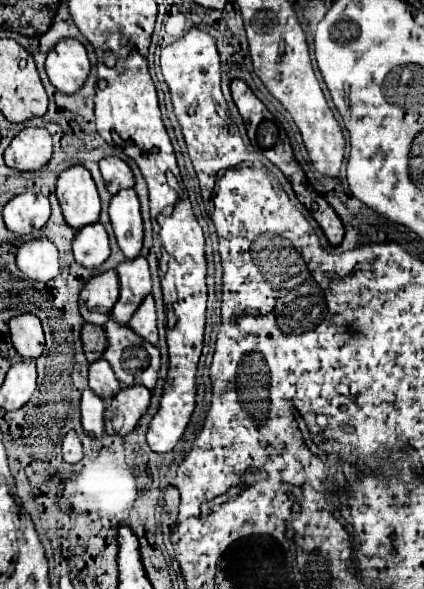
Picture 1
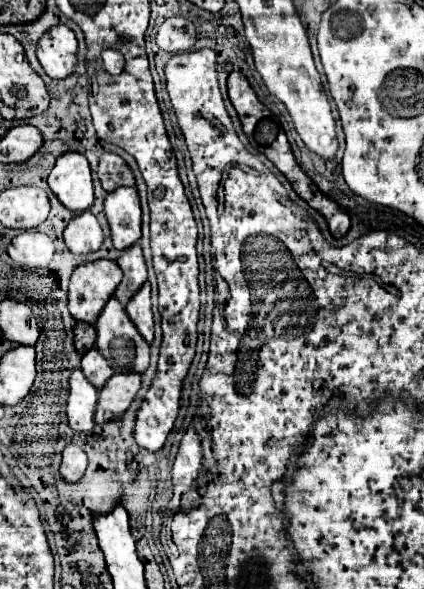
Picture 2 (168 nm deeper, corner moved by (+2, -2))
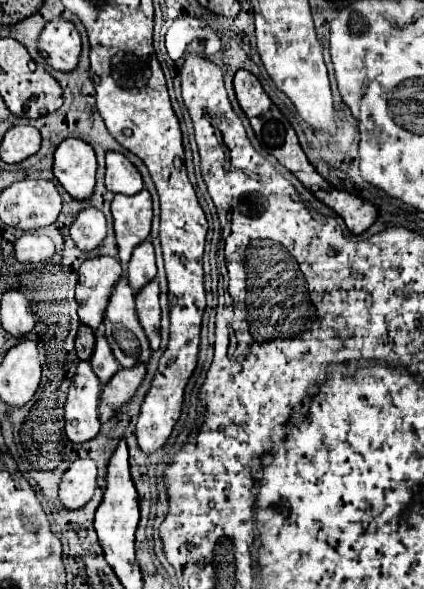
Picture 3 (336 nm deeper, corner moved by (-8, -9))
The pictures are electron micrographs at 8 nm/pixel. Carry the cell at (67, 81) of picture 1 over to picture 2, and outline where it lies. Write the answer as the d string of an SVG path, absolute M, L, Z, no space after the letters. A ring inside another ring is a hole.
M68 26L50 28L38 42L36 56L44 72L54 80L64 80L76 70L78 42Z

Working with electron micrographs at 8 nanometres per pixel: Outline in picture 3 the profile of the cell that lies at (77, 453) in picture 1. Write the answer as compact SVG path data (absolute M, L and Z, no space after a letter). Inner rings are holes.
M76 459L60 479L58 499L60 503L74 511L86 505L96 487L96 463L92 459Z

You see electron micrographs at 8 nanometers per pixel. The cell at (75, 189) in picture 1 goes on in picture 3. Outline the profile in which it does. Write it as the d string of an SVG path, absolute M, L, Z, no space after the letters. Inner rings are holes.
M66 139L54 153L54 175L74 199L88 199L94 191L96 155L82 139Z

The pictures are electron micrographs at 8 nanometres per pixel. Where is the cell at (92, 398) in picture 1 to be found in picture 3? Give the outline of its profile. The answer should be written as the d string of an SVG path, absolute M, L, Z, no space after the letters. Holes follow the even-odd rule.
M80 361L64 403L66 437L72 443L84 443L98 435L100 431L98 399L100 399L100 381L94 375L90 363Z

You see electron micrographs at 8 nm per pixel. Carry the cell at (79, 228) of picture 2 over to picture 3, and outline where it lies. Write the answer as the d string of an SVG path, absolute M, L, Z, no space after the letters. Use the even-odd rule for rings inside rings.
M86 207L70 225L70 235L80 251L92 251L106 237L104 213L96 207Z

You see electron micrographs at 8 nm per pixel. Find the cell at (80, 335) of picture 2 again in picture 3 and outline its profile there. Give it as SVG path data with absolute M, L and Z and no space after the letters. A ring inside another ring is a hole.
M80 325L78 335L76 335L76 355L78 355L78 359L82 359L82 361L90 359L92 351L94 351L94 341L96 341L94 331L86 325Z

